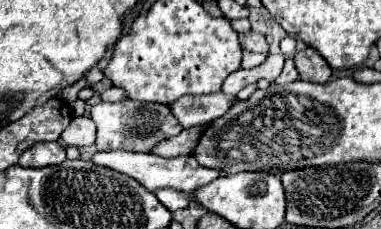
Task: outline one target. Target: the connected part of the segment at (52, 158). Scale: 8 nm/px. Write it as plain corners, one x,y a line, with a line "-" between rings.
60,142
34,144
20,156
20,166
24,168
44,168
52,164
60,164
66,160
66,148

